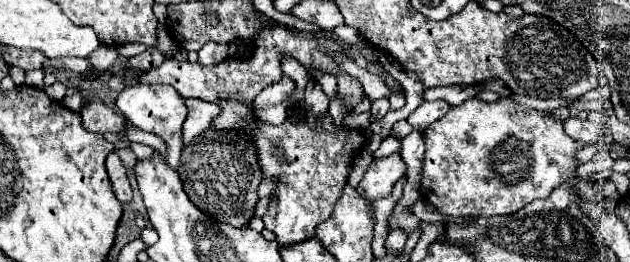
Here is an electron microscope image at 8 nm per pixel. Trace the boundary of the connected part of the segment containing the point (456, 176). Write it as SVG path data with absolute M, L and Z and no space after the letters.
M502 97L496 103L480 99L468 99L458 107L434 121L424 133L426 155L422 167L420 195L424 201L434 205L440 213L450 217L468 215L510 215L520 211L534 199L546 199L562 183L570 181L580 165L576 153L584 147L582 141L574 141L562 129L562 121L550 119L542 111L522 109L510 97Z

